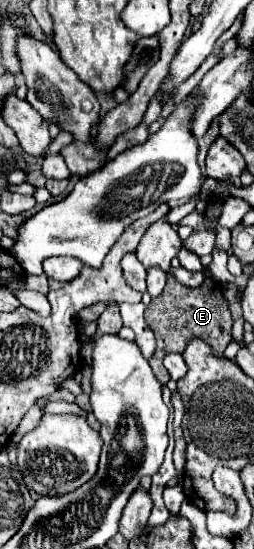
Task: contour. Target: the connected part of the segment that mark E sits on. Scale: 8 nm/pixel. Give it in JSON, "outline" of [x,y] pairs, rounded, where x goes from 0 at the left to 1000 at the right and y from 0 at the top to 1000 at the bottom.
{"outline":[[[661,495],[654,525],[622,543],[606,543],[575,557],[567,583],[614,608],[614,641],[606,641],[606,652],[591,656],[591,667],[630,699],[654,699],[669,692],[669,685],[638,663],[646,648],[669,641],[701,641],[701,645],[724,641],[740,619],[756,619],[756,616],[811,619],[811,627],[835,634],[835,641],[858,652],[874,648],[882,634],[913,623],[913,612],[906,612],[913,576],[906,576],[898,546],[882,543],[874,525],[835,510],[811,510],[780,525],[732,525],[732,521],[701,517],[701,510],[685,510],[685,503],[669,503],[669,495]]]}

